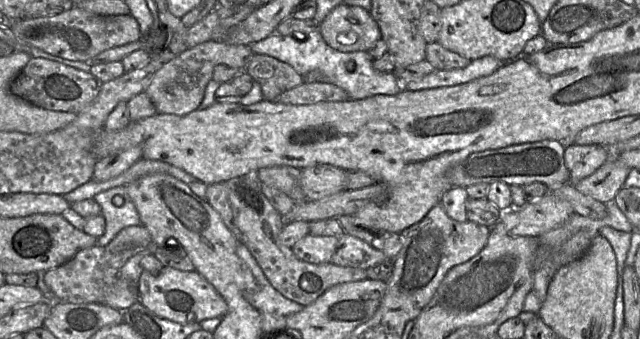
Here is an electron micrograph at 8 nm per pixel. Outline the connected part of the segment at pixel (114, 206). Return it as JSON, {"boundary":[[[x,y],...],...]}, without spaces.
{"boundary":[[[125,186],[102,191],[93,199],[101,207],[101,215],[106,223],[104,234],[97,238],[98,245],[105,247],[122,229],[142,224],[136,206]]]}

